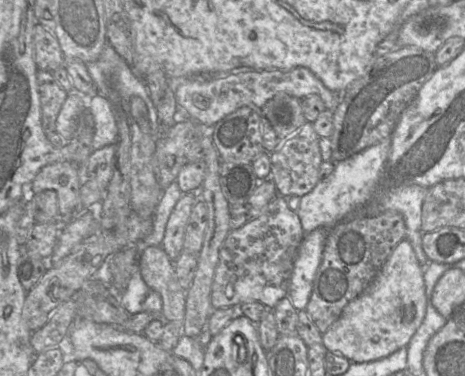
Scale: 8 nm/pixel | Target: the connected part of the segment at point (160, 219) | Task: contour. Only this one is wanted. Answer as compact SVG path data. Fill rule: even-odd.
M176 180L163 192L153 216L152 231L143 239L141 247L161 246L169 216L182 194Z

